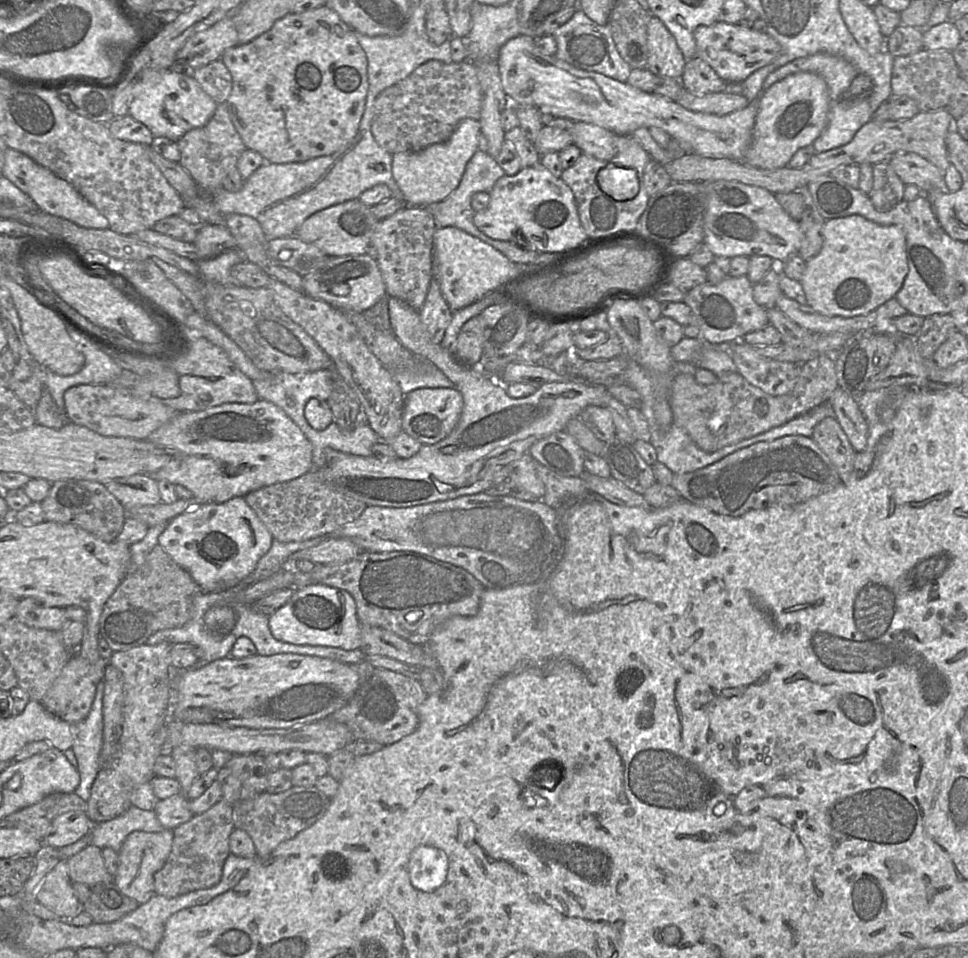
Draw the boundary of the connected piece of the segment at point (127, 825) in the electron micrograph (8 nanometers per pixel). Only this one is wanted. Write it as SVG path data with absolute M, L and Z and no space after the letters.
M131 805L124 813L106 822L93 824L89 832L90 845L112 848L119 852L125 839L134 831L161 832L164 827L154 810L142 810Z

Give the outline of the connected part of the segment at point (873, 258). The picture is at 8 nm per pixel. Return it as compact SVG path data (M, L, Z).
M861 215L826 220L820 252L806 262L800 280L807 304L825 316L868 314L901 289L908 274L906 235L899 225L880 225Z

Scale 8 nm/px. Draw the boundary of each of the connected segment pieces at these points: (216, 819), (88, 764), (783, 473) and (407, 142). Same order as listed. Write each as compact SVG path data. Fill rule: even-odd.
M223 799L174 828L171 853L154 876L155 894L174 898L215 886L221 880L225 860L230 854L229 838L234 829L233 806Z
M102 681L98 683L96 695L88 716L76 723L72 723L73 744L72 750L77 758L77 770L80 783L75 793L83 800L89 800L92 785L101 770L99 755L103 744L103 697Z
M788 435L740 448L694 472L674 474L671 485L695 505L716 514L740 517L751 510L805 502L840 482L836 467L811 437Z
M429 60L416 68L408 77L384 89L375 99L371 132L380 147L391 155L400 152L418 152L426 147L446 141L457 125L466 118L480 120L482 92L476 65L468 60L443 63Z

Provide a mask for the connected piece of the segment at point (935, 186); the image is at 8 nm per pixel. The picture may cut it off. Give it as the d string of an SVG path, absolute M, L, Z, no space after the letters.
M898 153L888 163L905 185L916 185L923 193L947 190L945 172L916 153Z

